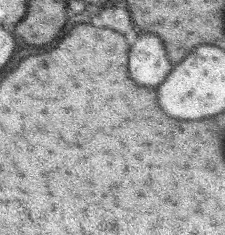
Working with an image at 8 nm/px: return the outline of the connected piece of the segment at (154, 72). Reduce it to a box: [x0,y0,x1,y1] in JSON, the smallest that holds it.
[129,32,173,85]

